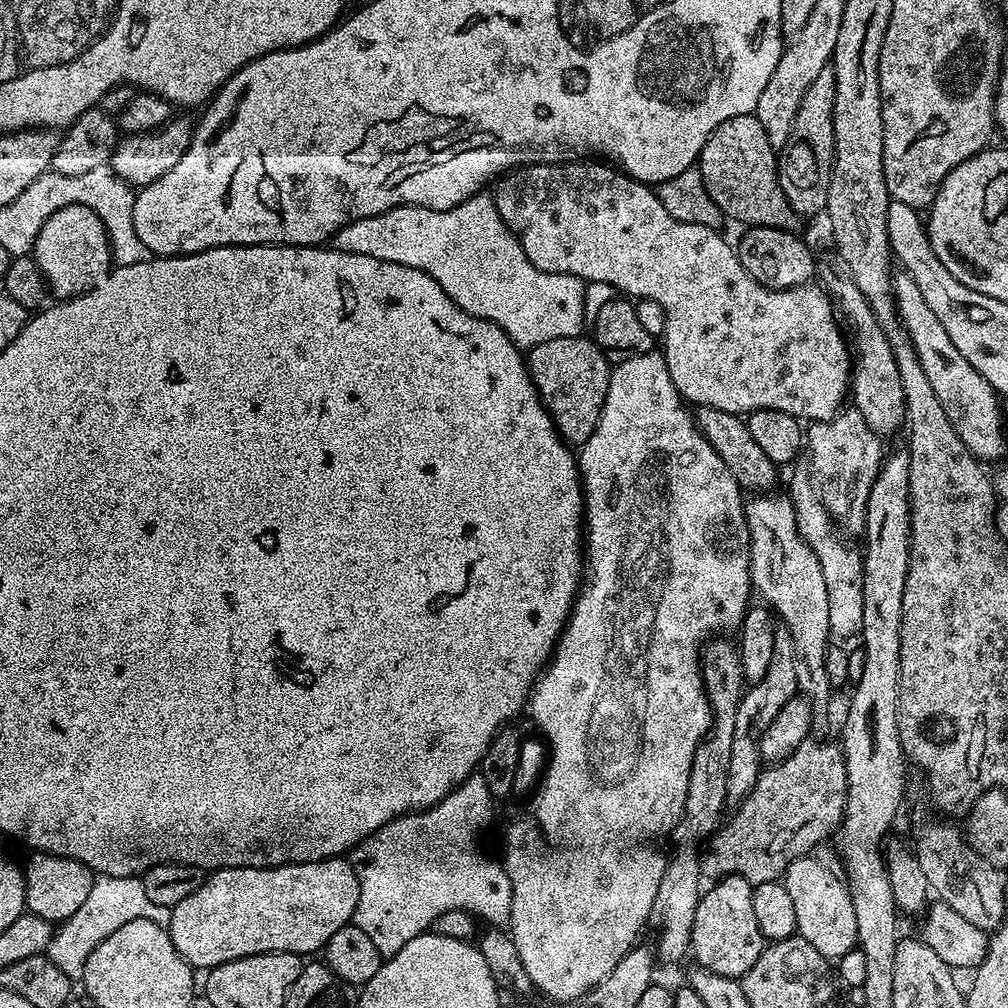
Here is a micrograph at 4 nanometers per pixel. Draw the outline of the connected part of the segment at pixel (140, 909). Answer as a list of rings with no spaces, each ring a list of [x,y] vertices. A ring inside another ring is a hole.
[[[97,875],[90,886],[90,894],[86,894],[86,902],[78,906],[69,920],[63,921],[53,931],[52,941],[48,944],[46,955],[62,974],[66,974],[74,982],[84,979],[86,958],[94,954],[94,946],[106,942],[114,930],[126,926],[126,922],[134,922],[134,918],[146,918],[156,924],[168,925],[172,917],[172,909],[158,906],[146,895],[146,886],[135,876],[101,876]]]

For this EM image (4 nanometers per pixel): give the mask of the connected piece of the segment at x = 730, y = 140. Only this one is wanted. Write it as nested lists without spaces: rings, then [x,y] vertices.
[[[755,114],[735,116],[710,134],[706,146],[702,146],[698,167],[706,194],[714,198],[721,213],[743,226],[753,228],[795,229],[798,217],[780,185],[778,152],[770,146],[762,122]]]

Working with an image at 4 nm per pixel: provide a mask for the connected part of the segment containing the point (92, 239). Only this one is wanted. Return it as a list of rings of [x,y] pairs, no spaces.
[[[68,204],[46,220],[46,226],[38,232],[34,259],[46,278],[49,293],[56,298],[81,296],[94,290],[114,267],[104,223],[94,210],[77,204]]]

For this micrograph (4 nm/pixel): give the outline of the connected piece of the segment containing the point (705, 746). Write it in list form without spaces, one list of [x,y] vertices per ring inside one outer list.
[[[716,638],[707,643],[702,650],[702,675],[704,692],[708,695],[712,706],[712,727],[696,751],[696,761],[692,763],[686,806],[682,818],[676,823],[674,829],[677,845],[686,842],[703,845],[720,827],[722,817],[725,815],[724,799],[729,799],[730,796],[728,771],[730,770],[730,746],[734,746],[734,722],[740,700],[746,691],[739,647],[733,641],[731,644],[728,638]]]

